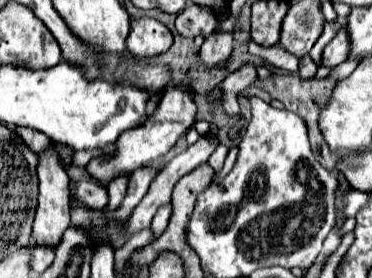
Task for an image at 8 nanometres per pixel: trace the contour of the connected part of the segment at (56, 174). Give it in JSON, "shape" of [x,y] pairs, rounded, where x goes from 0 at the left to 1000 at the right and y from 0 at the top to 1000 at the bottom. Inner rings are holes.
{"shape":[[[129,532],[129,547],[108,547],[102,583],[102,647],[108,647],[108,705],[102,705],[102,748],[86,820],[91,878],[108,892],[145,892],[161,856],[172,849],[172,827],[188,813],[188,698],[183,698],[183,626],[151,561],[145,532]]]}

